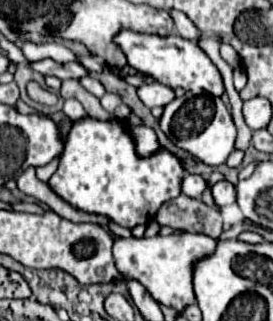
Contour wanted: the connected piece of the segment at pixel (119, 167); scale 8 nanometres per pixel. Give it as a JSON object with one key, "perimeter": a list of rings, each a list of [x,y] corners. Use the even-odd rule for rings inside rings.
{"perimeter":[[[84,118],[74,122],[64,154],[60,156],[60,166],[48,184],[74,208],[102,214],[120,226],[134,228],[138,224],[148,224],[160,204],[180,194],[184,174],[180,160],[164,148],[150,158],[138,158],[134,140],[122,120],[100,122]]]}

